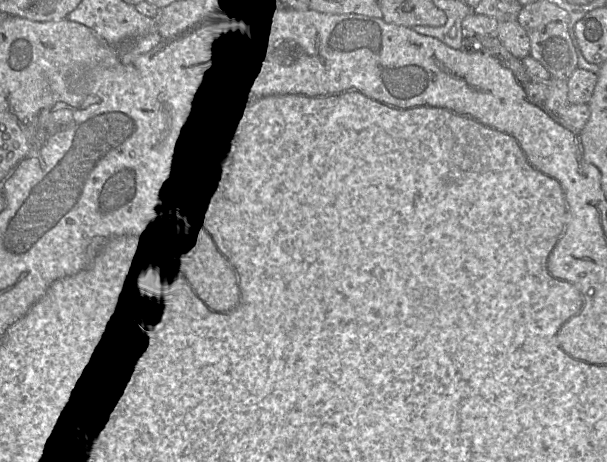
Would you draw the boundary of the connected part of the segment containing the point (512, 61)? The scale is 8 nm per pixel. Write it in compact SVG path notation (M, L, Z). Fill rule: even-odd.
M464 33L462 49L494 57L502 66L513 72L522 86L527 86L532 81L522 59L513 55L495 34L465 35Z

